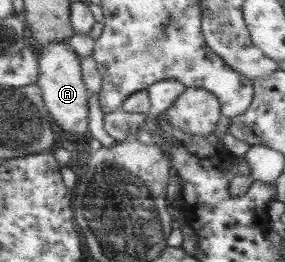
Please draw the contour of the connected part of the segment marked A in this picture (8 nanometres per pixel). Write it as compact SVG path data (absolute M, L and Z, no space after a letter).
M50 42L43 46L40 53L41 78L37 83L42 87L46 103L55 121L65 131L73 135L86 135L90 127L90 89L84 79L83 56L76 48L66 42Z

